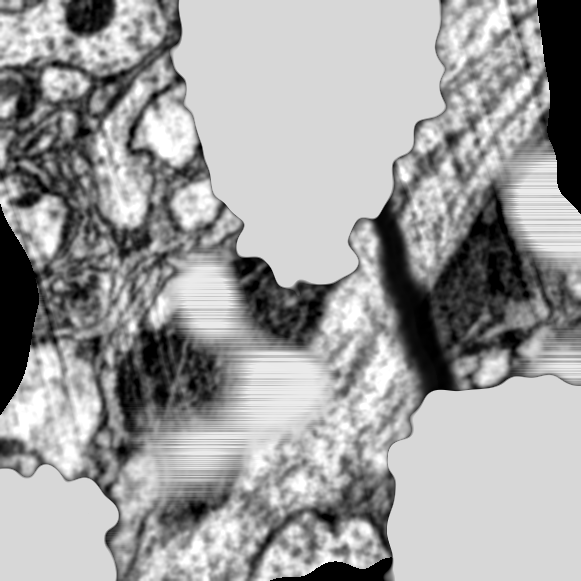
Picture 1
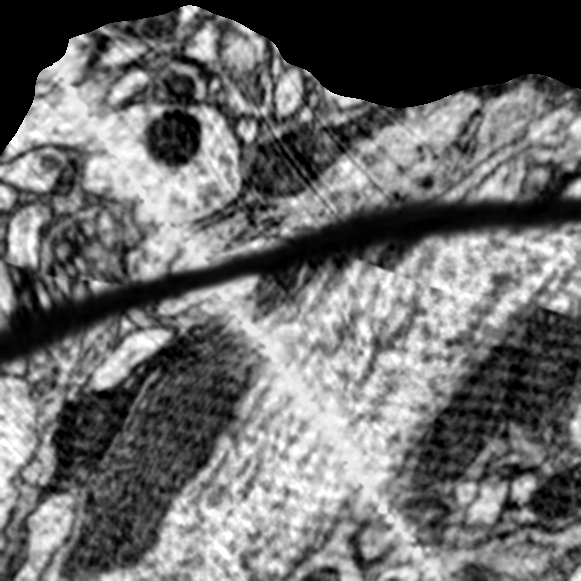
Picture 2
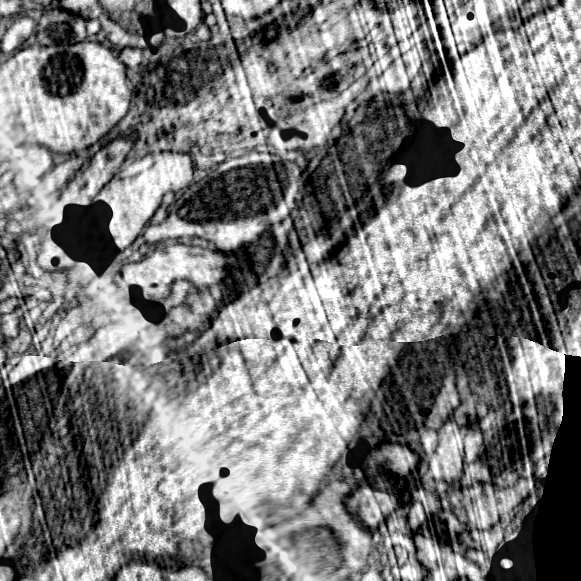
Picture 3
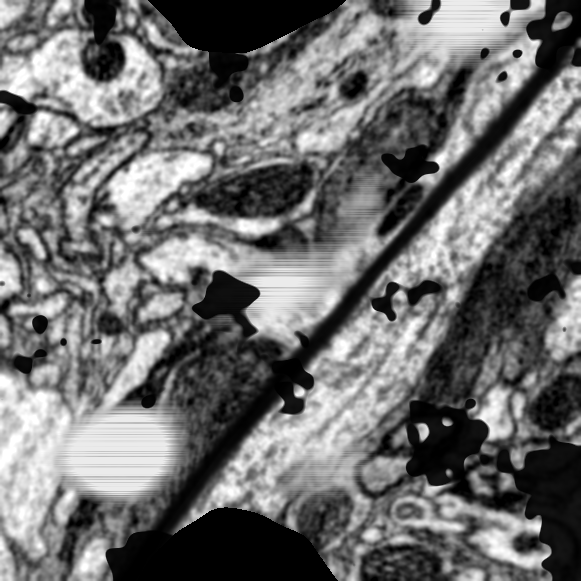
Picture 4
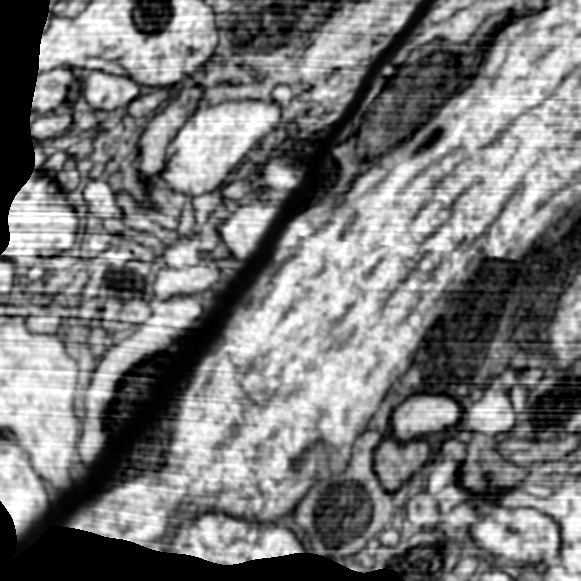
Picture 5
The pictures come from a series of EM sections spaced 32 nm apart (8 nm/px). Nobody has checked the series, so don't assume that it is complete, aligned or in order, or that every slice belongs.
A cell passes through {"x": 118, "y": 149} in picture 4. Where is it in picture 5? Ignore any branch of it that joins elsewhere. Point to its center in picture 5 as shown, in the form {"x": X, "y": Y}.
{"x": 158, "y": 134}

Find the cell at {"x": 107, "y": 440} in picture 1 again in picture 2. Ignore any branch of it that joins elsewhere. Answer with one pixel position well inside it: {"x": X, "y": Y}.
{"x": 30, "y": 473}

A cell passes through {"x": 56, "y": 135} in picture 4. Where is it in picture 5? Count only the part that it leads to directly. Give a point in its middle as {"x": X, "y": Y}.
{"x": 105, "y": 91}

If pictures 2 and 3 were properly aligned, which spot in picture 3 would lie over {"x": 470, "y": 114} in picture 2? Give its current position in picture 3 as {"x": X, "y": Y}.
{"x": 373, "y": 20}

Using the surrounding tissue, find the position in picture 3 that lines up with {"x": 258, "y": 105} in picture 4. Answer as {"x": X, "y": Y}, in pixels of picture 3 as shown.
{"x": 230, "y": 95}

